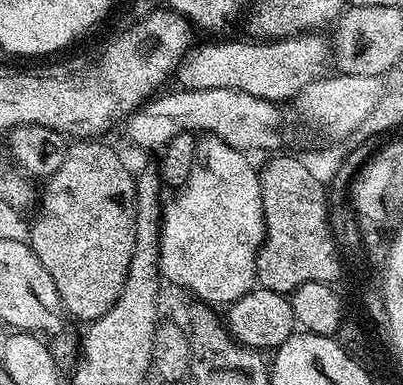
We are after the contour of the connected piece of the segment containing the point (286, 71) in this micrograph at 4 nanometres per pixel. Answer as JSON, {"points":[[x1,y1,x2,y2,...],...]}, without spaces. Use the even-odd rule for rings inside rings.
{"points":[[303,32,301,34,295,34,292,38,280,38,277,40,249,40,250,42,210,42,207,46,197,45,194,49,191,49,183,58,182,62,178,66,176,71,176,82,181,89,184,90,203,90,204,88,232,88,236,92,248,92,248,96,256,96,257,98,263,98,269,102,277,102,279,104,285,103,285,98,290,100,295,99,297,95,304,88,308,88,308,84,312,84,318,78,323,77,331,69,332,66,332,46,329,41,326,42,321,38,321,33,318,32]]}

